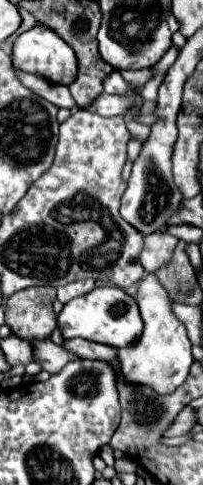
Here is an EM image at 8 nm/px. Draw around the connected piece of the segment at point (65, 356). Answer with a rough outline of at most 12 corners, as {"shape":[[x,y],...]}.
{"shape":[[50,338],[30,340],[34,362],[56,374],[72,352]]}

